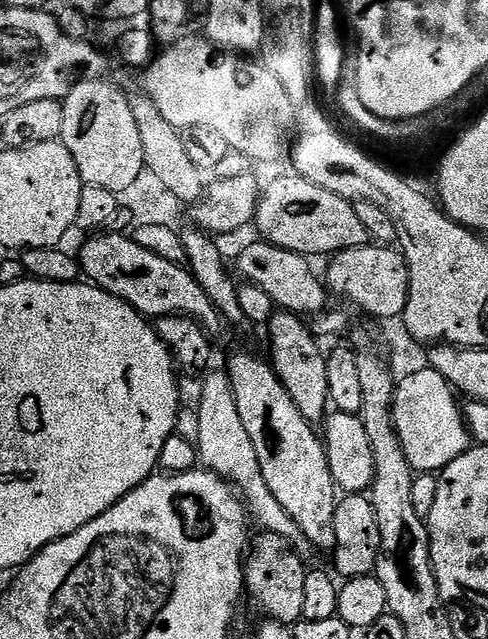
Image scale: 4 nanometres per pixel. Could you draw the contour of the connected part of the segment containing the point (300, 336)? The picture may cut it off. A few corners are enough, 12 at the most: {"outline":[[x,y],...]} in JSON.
{"outline":[[272,314],[270,364],[306,420],[330,409],[325,350],[303,316]]}

